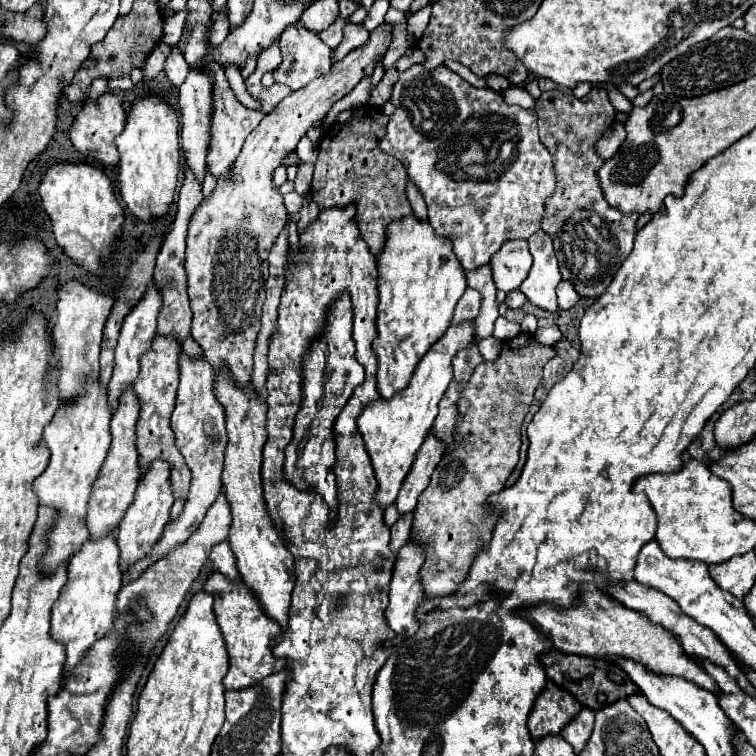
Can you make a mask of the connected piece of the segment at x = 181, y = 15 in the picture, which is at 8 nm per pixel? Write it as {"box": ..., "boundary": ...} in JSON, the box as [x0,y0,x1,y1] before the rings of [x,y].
{"box":[161,9,188,46],"boundary":[[[186,9],[175,13],[173,16],[165,19],[163,37],[161,41],[169,46],[174,46],[180,39],[188,12]]]}

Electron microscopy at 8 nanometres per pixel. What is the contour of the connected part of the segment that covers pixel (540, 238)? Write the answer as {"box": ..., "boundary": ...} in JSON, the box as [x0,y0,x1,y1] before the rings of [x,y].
{"box":[521,231,561,311],"boundary":[[[537,231],[529,237],[529,251],[533,255],[533,267],[521,283],[521,291],[533,305],[545,311],[559,311],[555,289],[561,281],[561,273],[551,237],[545,231]]]}

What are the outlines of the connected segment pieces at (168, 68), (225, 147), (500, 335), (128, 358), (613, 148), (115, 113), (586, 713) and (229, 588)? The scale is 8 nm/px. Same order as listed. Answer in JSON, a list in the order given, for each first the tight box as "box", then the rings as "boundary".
[{"box":[165,47,189,87],"boundary":[[[173,47],[173,49],[171,49],[171,55],[169,55],[167,61],[165,61],[165,75],[167,75],[167,79],[169,79],[175,87],[179,87],[179,85],[185,81],[187,71],[189,71],[189,63],[187,63],[187,61],[183,59],[183,55]]]},{"box":[207,61,265,181],"boundary":[[[211,61],[209,69],[213,71],[213,79],[215,79],[215,105],[213,105],[213,121],[211,121],[211,145],[209,145],[209,155],[207,155],[207,167],[209,173],[219,181],[219,179],[231,179],[231,165],[235,163],[235,157],[239,155],[243,141],[249,137],[249,133],[259,125],[259,121],[265,117],[265,113],[255,111],[255,109],[247,109],[245,105],[241,105],[235,95],[233,89],[227,83],[225,73],[221,71],[221,67]]]},{"box":[493,316,521,341],"boundary":[[[499,316],[494,323],[493,336],[501,341],[512,339],[521,333],[521,327],[515,322],[508,321],[505,317]]]},{"box":[107,285,161,411],"boundary":[[[153,285],[147,289],[147,293],[143,295],[143,299],[131,309],[131,313],[125,317],[123,327],[121,327],[121,335],[119,335],[119,343],[115,349],[115,367],[113,367],[113,377],[109,381],[109,389],[107,389],[107,399],[109,399],[109,407],[111,411],[117,411],[119,407],[119,399],[125,393],[127,387],[133,385],[133,381],[139,375],[139,357],[145,355],[151,349],[153,337],[155,337],[155,327],[157,327],[157,315],[161,309],[161,293],[159,289]]]},{"box":[597,123,625,159],"boundary":[[[615,123],[611,129],[605,131],[605,135],[597,141],[597,153],[603,159],[609,159],[611,155],[617,153],[617,149],[623,145],[625,141],[625,129],[621,123]]]},{"box":[69,93,127,167],"boundary":[[[105,93],[101,95],[97,101],[85,101],[83,109],[79,111],[79,115],[75,117],[69,137],[75,145],[75,149],[83,155],[89,157],[105,167],[115,167],[119,163],[119,153],[115,147],[115,137],[125,129],[125,121],[127,121],[127,113],[119,101],[117,95],[113,93]]]},{"box":[561,709,595,753],"boundary":[[[583,709],[561,733],[561,737],[575,749],[575,753],[581,753],[581,749],[585,749],[591,731],[593,731],[593,717],[595,713],[591,709]]]},{"box":[205,573,285,691],"boundary":[[[211,573],[205,589],[211,589],[215,595],[215,617],[221,627],[227,651],[229,651],[229,671],[223,677],[223,685],[227,691],[237,691],[237,689],[247,689],[251,685],[257,685],[263,677],[273,675],[285,667],[283,659],[277,659],[271,649],[273,637],[281,635],[281,627],[269,619],[265,613],[261,613],[261,607],[249,587],[245,583],[233,585],[225,575],[221,573]]]}]

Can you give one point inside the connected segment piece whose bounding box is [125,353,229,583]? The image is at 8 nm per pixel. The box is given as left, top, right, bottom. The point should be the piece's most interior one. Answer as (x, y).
(198, 421)

